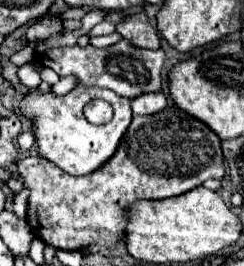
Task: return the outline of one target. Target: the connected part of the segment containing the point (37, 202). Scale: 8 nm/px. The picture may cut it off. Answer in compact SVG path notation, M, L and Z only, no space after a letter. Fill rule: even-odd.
M167 107L165 111L157 115L139 117L135 115L129 131L125 133L125 139L121 139L121 147L117 149L117 155L101 167L101 171L93 171L93 175L83 177L71 177L63 169L57 169L55 163L43 159L43 157L25 157L17 161L17 171L23 183L29 187L29 209L27 209L27 221L47 245L53 245L57 249L85 249L85 247L115 247L119 241L125 239L127 229L127 213L129 205L141 199L167 199L175 197L177 193L187 193L193 187L203 185L211 177L223 177L223 153L221 153L221 141L219 137L199 119L187 115L185 111L177 107Z

